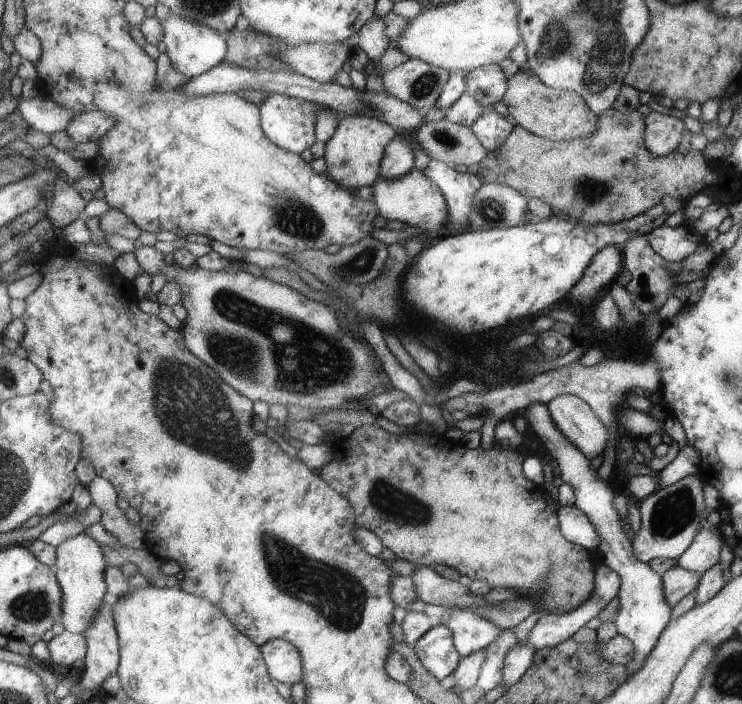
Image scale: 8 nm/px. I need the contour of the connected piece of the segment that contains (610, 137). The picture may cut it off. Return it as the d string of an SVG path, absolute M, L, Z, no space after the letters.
M616 109L607 110L605 114L598 117L599 128L595 130L595 134L593 134L593 136L565 142L562 142L561 140L553 141L549 138L543 138L543 136L537 136L537 134L533 134L533 132L529 132L529 130L525 130L525 128L517 125L509 138L507 138L507 142L503 144L502 148L488 152L486 160L480 163L481 170L479 170L478 176L481 176L483 183L506 185L517 190L527 199L537 198L538 200L543 200L543 202L551 206L554 211L554 215L558 218L571 218L574 222L585 224L585 226L597 226L597 224L620 224L623 221L634 220L641 214L651 210L651 208L661 204L661 200L663 200L665 196L669 196L680 201L683 199L691 199L699 194L707 195L707 192L713 188L713 184L709 184L709 182L713 182L713 178L711 178L711 180L707 180L707 178L709 178L709 174L715 174L715 172L713 172L713 166L709 168L709 158L707 158L707 156L703 156L703 152L699 150L690 150L685 155L679 154L679 152L671 152L669 156L655 156L655 154L647 148L645 117L646 116L641 114L639 110L629 113L623 113Z

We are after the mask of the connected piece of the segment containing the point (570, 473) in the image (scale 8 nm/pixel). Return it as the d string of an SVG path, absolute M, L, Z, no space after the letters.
M535 402L535 404L529 406L526 412L530 428L545 445L548 454L558 463L561 473L559 481L569 484L574 489L576 494L575 505L591 518L591 522L599 530L599 536L601 536L599 557L604 564L607 564L608 568L615 570L621 576L622 586L618 594L620 605L613 623L616 625L618 633L634 643L635 658L627 664L629 678L631 678L635 672L639 672L643 668L647 658L651 656L651 652L659 644L661 634L667 630L667 626L673 619L672 610L674 607L667 602L662 576L654 572L648 563L640 562L637 558L632 540L629 540L629 536L625 534L624 519L621 518L617 508L615 508L614 499L617 488L611 484L611 479L603 480L599 476L599 472L593 468L593 462L589 460L589 456L585 456L557 428L553 418L551 418L548 404Z

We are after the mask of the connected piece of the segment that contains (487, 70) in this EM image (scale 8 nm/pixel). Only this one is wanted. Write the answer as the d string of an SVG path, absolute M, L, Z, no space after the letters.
M500 65L481 66L467 72L467 93L475 96L490 112L496 102L504 101L509 89L509 77Z

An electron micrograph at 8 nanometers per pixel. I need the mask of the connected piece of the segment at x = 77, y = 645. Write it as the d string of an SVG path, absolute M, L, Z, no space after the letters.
M63 631L48 642L52 662L59 666L72 667L79 659L87 656L87 640L81 634Z

